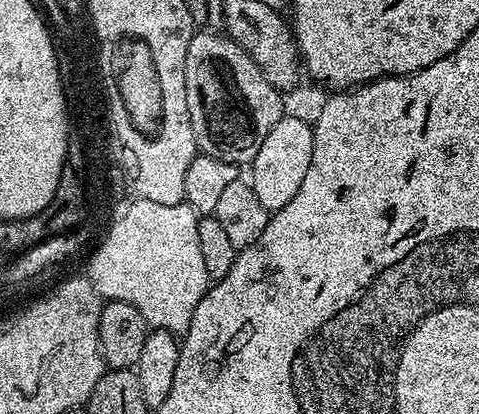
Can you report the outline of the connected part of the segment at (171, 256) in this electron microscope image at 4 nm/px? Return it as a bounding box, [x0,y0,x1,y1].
[93,202,211,335]

